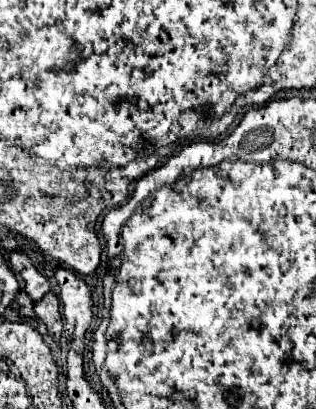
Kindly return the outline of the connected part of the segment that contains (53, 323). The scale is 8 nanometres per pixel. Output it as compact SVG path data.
M48 291L38 303L34 303L34 311L44 321L46 329L48 329L48 335L54 341L58 341L60 333L62 333L62 317L60 317L60 311L58 311L56 295L52 291Z

